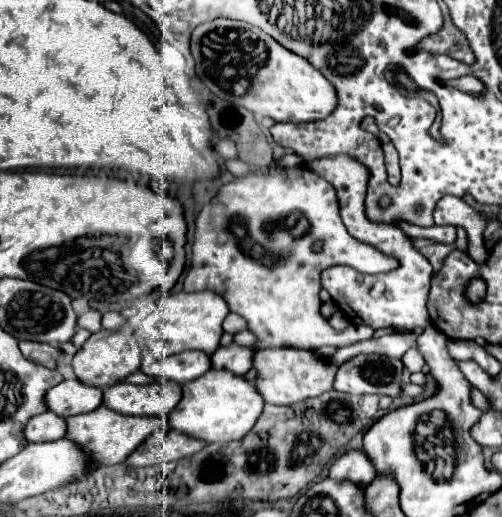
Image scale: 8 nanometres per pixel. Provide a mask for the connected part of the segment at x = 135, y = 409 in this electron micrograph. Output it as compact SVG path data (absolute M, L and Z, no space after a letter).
M160 380L144 386L118 382L104 390L104 406L128 416L160 416L172 412L180 398L180 384L170 380Z

